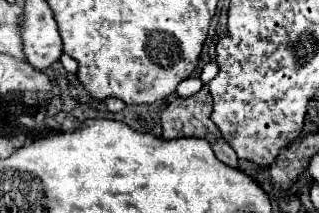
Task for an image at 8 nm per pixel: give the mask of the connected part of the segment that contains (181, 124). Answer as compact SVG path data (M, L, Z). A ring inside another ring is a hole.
M203 85L201 91L187 99L175 99L167 105L161 115L163 123L163 137L177 139L177 137L205 137L217 159L227 163L229 167L237 167L237 155L233 147L221 137L215 123L209 119L211 115L211 93L209 87Z

